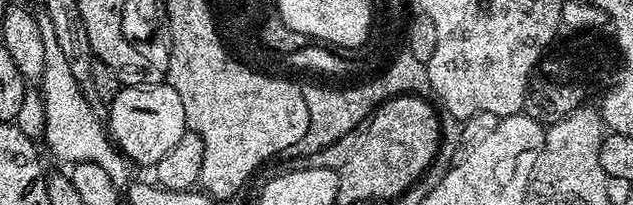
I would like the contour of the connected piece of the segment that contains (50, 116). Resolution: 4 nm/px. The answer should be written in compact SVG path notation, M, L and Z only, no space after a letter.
M46 17L39 18L39 29L43 33L43 77L39 81L41 99L45 102L45 143L49 151L66 165L75 163L94 163L99 165L111 177L111 181L119 189L129 186L131 163L115 146L107 132L106 126L91 113L91 105L87 105L87 97L79 91L75 76L71 73L71 65L67 65L63 57L63 49L59 49L59 41L55 39L55 28Z

